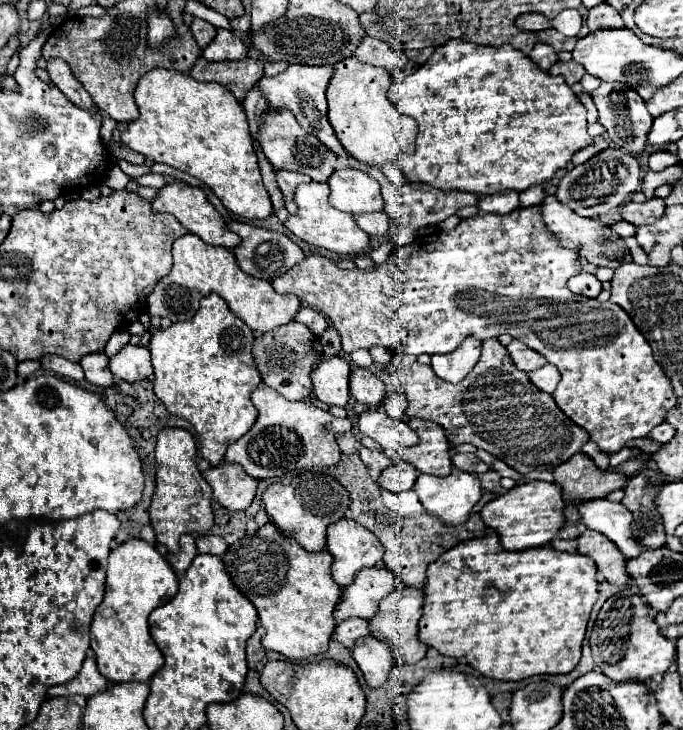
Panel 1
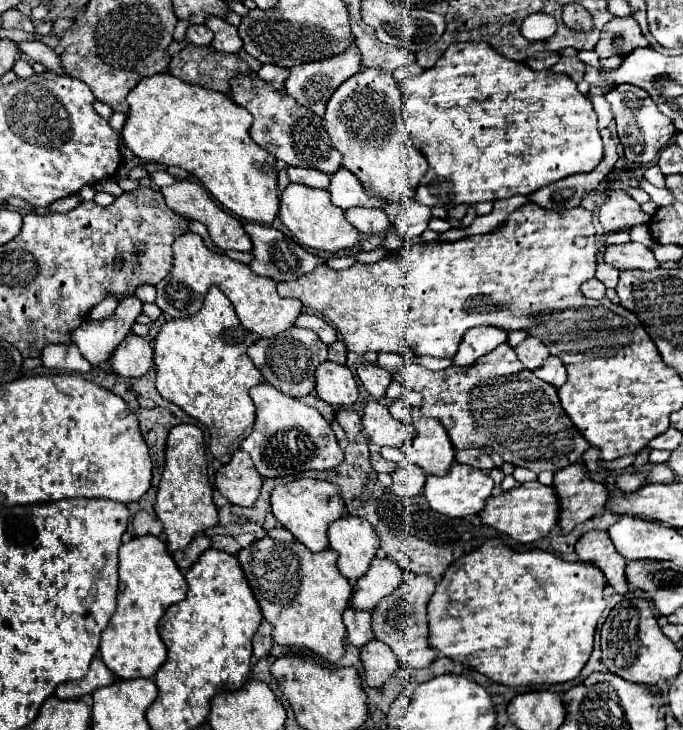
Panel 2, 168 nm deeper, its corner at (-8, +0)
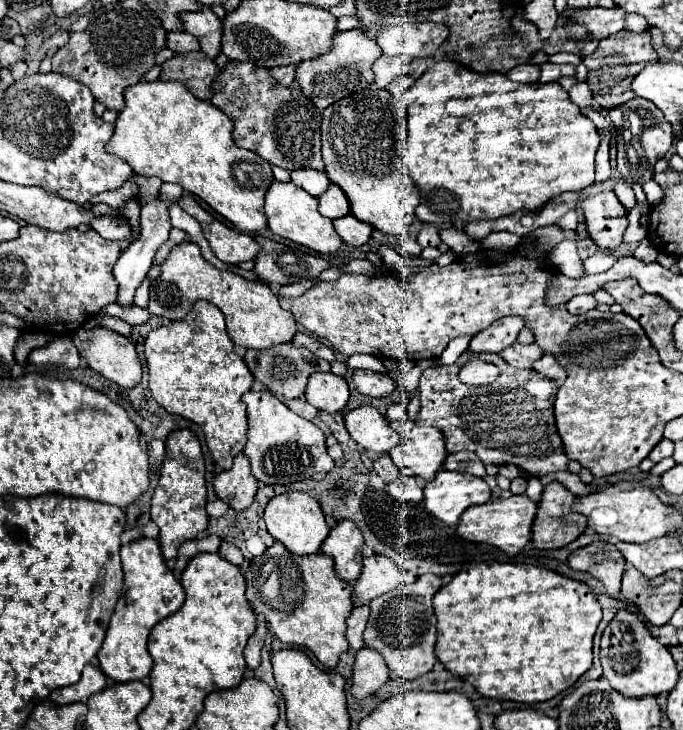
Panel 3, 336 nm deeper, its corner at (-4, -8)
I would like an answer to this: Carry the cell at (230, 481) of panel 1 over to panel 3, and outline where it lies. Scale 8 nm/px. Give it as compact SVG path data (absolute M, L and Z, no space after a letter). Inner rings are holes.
M240 452L234 458L234 466L226 472L220 472L214 478L214 490L220 500L224 500L230 508L242 512L246 510L258 490L258 482L250 472L248 458Z

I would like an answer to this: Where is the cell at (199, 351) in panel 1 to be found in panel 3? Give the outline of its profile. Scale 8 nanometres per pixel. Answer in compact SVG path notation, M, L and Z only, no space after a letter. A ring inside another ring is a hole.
M198 300L190 312L192 314L186 320L170 322L168 326L160 326L146 336L144 354L146 354L148 372L150 372L150 392L154 400L160 406L164 406L168 412L178 414L186 420L192 420L194 424L202 426L204 432L208 430L208 434L204 434L208 450L214 462L222 470L228 470L232 466L234 456L242 452L246 444L248 426L246 426L246 404L242 402L242 394L246 394L252 388L254 376L248 370L244 358L236 354L234 350L234 342L230 340L226 332L224 314L206 300Z

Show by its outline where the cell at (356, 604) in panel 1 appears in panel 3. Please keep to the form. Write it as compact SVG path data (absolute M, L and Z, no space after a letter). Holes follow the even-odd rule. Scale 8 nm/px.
M370 556L364 558L364 570L360 578L354 582L352 604L364 606L370 600L398 588L402 584L402 570L386 556Z

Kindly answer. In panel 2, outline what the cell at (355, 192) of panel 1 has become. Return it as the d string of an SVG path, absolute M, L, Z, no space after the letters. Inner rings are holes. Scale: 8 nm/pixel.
M340 168L330 176L330 188L328 192L332 194L332 204L348 210L354 206L364 206L364 208L382 208L384 202L378 202L376 198L370 198L364 190L360 180L348 172L346 168Z

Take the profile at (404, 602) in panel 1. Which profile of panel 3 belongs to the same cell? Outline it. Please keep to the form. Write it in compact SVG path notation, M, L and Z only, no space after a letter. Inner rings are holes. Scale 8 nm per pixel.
M424 574L412 584L402 584L396 590L378 596L370 602L370 620L364 630L364 642L368 648L378 650L388 668L400 680L414 680L432 670L436 664L436 618L432 610L432 594L442 586L442 578Z

